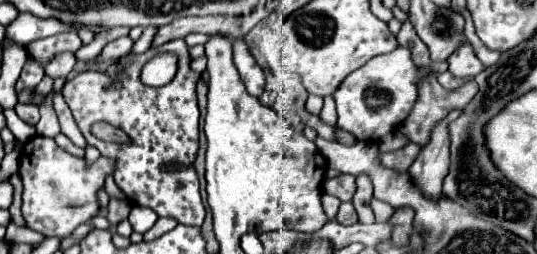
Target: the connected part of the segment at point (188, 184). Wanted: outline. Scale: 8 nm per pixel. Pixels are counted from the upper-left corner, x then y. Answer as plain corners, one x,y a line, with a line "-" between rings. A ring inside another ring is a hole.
182,38
170,40
158,48
154,46
142,54
130,54
122,58
118,62
122,70
116,76
108,76
108,72
102,70
80,72
64,84
62,94
86,142
96,146
100,154
116,160
114,180
134,204
152,208
160,218
174,218
178,224
202,226
206,210
200,198
198,176
192,166
198,152
200,110
196,102
196,84
200,80
200,74
190,68
190,62
192,58
188,54
186,42
-
166,48
178,54
178,76
164,88
142,86
140,70
144,62
-
100,120
124,130
130,142
112,144
98,140
90,132
90,126
-
172,164
182,164
182,168
172,170

